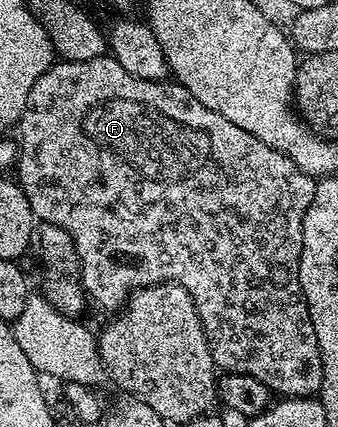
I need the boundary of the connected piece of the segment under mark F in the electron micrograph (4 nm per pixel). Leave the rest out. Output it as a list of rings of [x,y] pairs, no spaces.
[[[111,55],[88,62],[62,59],[51,65],[48,72],[36,79],[28,95],[26,110],[22,112],[21,129],[22,150],[18,153],[16,180],[28,195],[28,203],[39,222],[55,225],[70,233],[78,252],[82,288],[93,304],[95,301],[102,309],[118,311],[140,289],[146,289],[149,285],[177,283],[185,287],[188,295],[192,295],[210,344],[210,354],[219,370],[252,375],[269,387],[271,394],[283,398],[321,394],[322,356],[300,283],[304,215],[312,203],[315,178],[298,167],[291,157],[248,135],[248,131],[236,127],[236,123],[228,123],[224,115],[216,115],[216,111],[204,107],[204,103],[197,101],[184,86],[137,78]]]

